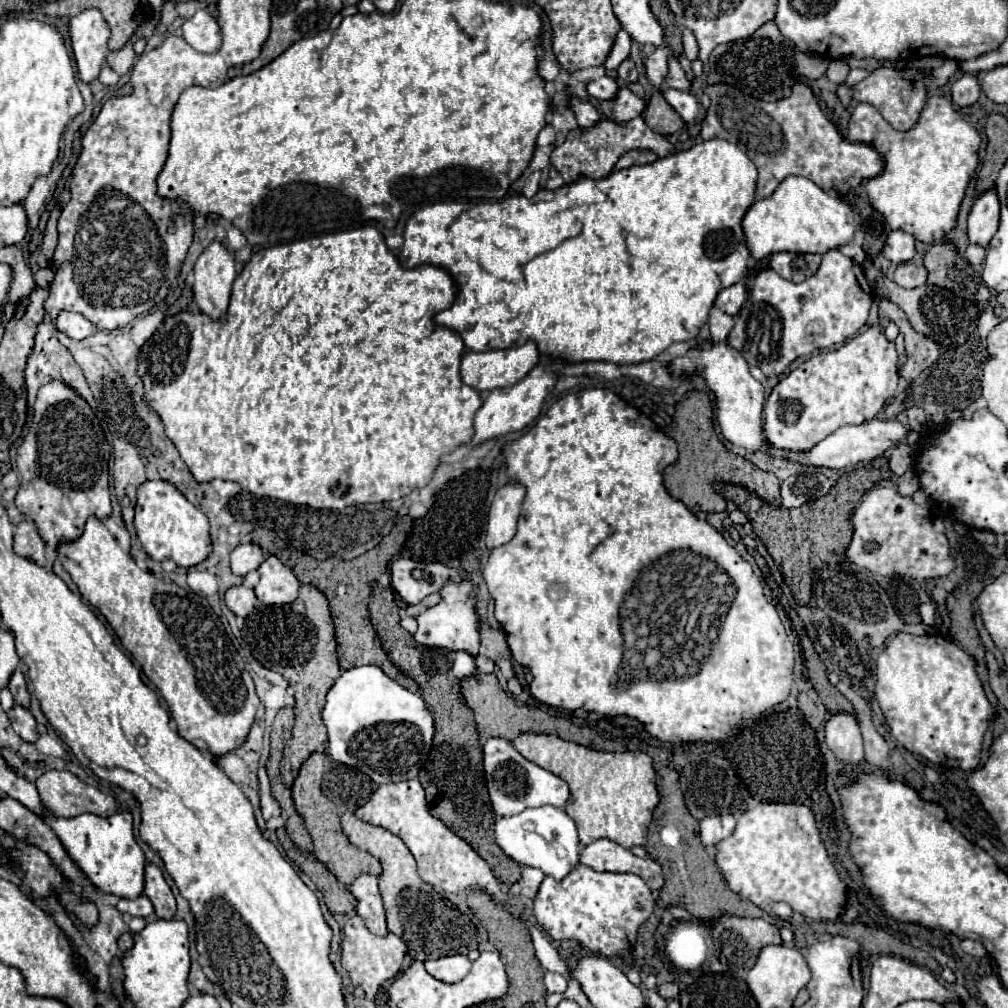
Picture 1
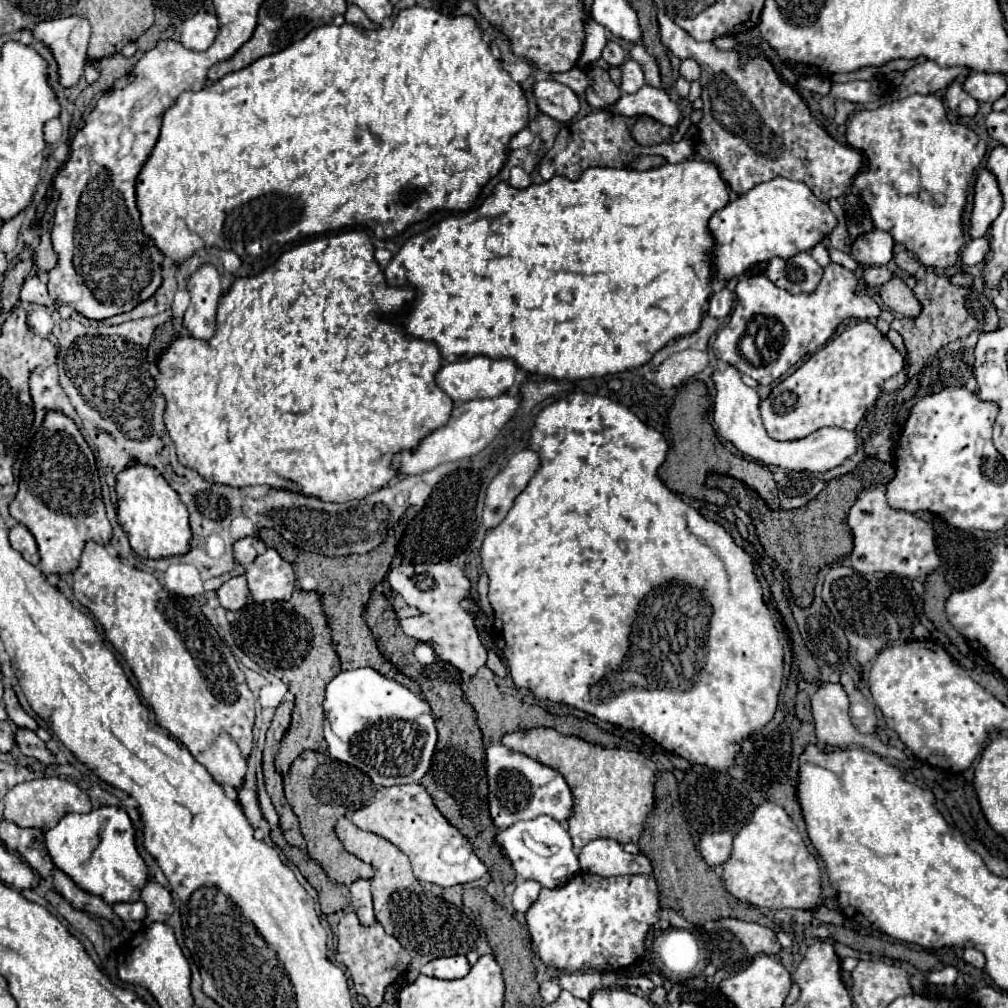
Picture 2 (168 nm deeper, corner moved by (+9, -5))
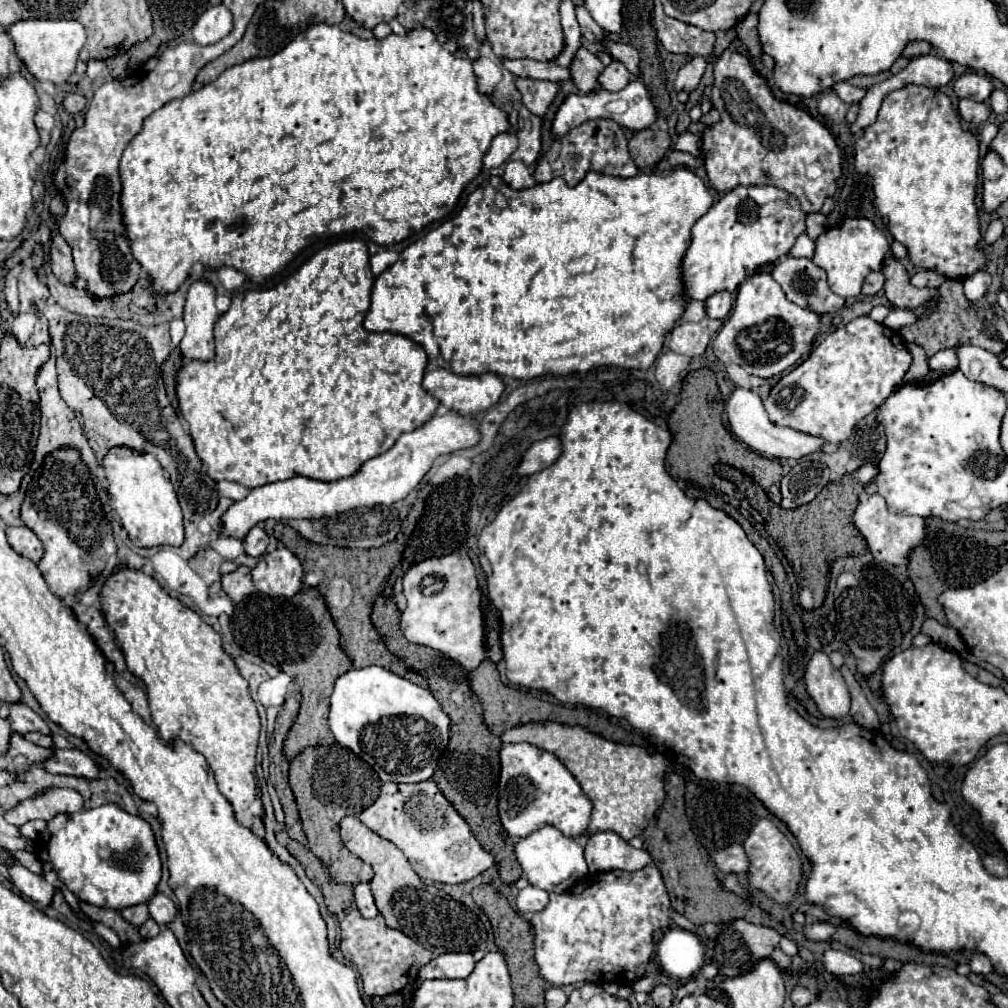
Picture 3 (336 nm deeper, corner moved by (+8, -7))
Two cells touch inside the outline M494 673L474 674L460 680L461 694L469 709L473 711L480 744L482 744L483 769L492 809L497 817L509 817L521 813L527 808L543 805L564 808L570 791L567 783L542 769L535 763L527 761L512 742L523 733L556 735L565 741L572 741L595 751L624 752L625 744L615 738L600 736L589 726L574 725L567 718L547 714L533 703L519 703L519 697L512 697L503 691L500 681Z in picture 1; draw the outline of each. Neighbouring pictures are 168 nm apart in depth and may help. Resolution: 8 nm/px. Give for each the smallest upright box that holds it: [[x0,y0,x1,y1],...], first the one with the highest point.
[[460,673,628,752],[482,738,570,817]]

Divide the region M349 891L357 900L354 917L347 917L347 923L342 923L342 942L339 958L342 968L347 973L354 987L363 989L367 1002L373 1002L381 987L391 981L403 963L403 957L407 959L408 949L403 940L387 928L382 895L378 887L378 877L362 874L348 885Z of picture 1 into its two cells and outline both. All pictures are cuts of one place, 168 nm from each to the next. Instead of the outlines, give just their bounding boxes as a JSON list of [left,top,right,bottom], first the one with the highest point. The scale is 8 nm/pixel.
[[348,874,390,937],[339,915,408,1002]]

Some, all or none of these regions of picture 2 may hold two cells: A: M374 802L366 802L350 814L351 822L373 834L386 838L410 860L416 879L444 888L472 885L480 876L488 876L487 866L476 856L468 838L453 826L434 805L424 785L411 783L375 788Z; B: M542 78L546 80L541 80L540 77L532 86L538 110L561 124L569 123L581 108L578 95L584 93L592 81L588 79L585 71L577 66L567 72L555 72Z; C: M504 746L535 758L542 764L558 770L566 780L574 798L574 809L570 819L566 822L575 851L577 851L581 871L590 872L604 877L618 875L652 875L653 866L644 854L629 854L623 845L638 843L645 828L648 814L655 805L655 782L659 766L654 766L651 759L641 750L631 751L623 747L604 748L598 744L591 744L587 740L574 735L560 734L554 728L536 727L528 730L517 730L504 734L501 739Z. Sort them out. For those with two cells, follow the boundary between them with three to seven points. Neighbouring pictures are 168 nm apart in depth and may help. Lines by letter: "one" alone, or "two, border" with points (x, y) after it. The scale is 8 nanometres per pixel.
A: one
B: two, border (548, 77), (563, 83), (577, 95)
C: two, border (622, 845), (609, 837), (596, 837), (588, 841), (578, 852)

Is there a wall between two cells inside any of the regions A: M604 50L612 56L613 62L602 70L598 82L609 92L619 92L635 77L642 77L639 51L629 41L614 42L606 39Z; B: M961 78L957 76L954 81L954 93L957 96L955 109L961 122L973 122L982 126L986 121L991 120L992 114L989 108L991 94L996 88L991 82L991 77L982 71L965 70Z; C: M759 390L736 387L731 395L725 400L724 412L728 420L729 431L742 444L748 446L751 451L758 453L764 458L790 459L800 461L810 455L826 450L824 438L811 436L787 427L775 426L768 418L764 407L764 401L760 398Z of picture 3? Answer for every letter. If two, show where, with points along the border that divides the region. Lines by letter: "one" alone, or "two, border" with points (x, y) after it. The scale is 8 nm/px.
A: two, border (613, 59), (620, 61), (631, 75)
B: two, border (957, 99), (970, 97), (986, 103)
C: one

